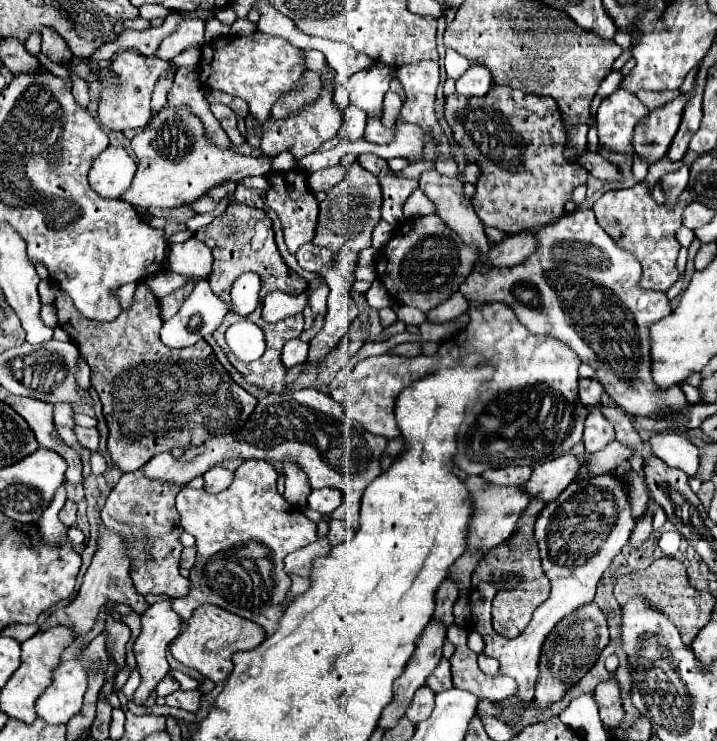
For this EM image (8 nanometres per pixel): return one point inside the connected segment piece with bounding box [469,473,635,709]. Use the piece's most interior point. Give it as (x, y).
(579, 534)

